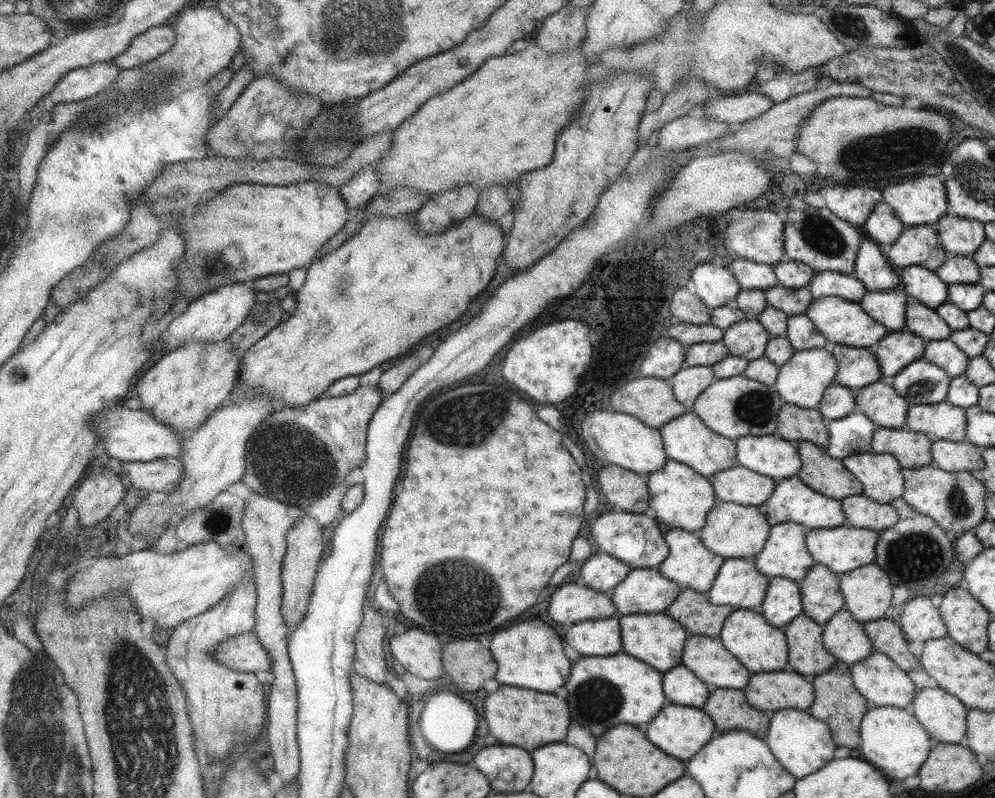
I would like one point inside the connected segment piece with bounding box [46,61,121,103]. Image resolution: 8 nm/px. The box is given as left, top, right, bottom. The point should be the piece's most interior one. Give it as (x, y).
(80, 83)

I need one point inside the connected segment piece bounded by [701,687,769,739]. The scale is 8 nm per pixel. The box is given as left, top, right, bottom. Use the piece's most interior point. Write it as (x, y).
(727, 708)

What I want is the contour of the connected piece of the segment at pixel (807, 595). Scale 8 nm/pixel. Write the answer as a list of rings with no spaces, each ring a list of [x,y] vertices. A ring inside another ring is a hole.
[[[814,564],[798,587],[802,612],[817,624],[824,625],[844,606],[838,575],[825,565]]]

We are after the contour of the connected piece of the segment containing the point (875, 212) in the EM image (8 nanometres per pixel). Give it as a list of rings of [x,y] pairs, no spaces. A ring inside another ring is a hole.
[[[881,200],[865,219],[863,228],[867,236],[877,244],[891,245],[897,240],[905,226],[893,210]]]

